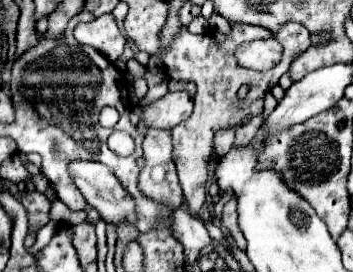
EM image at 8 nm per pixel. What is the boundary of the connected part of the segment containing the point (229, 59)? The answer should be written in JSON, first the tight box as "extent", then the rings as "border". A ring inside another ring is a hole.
{"extent":[163,22,311,214],"border":[[[287,22],[277,34],[261,28],[261,26],[251,26],[251,24],[231,24],[231,34],[223,36],[219,32],[205,32],[205,34],[191,34],[183,26],[175,42],[171,44],[169,52],[163,58],[163,64],[167,68],[169,78],[173,80],[191,80],[197,84],[197,94],[195,94],[195,110],[193,114],[177,124],[171,134],[173,134],[173,162],[177,166],[179,174],[179,184],[185,194],[185,202],[189,206],[191,214],[197,214],[199,208],[205,202],[205,180],[207,180],[207,160],[213,154],[213,136],[219,128],[229,128],[239,124],[247,114],[255,116],[263,110],[263,94],[269,92],[273,84],[279,82],[281,74],[285,74],[291,66],[291,62],[303,54],[311,44],[309,30],[301,26],[299,22]],[[275,36],[283,44],[283,58],[281,62],[267,72],[257,72],[239,66],[235,58],[235,50],[251,40],[259,38],[271,38]],[[241,84],[249,84],[249,94],[241,102],[237,100],[237,90]]]}

